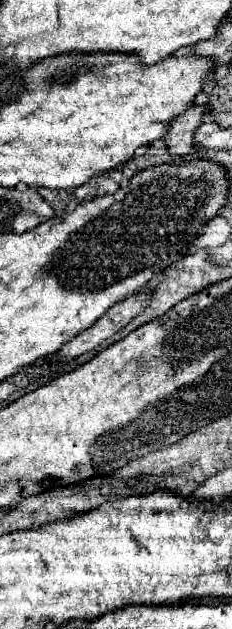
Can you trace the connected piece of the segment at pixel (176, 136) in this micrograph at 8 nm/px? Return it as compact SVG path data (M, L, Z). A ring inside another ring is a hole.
M191 105L187 111L183 111L179 117L175 117L171 123L169 123L169 129L167 133L163 135L163 141L165 141L165 147L169 151L169 155L173 157L181 157L181 155L187 155L187 153L193 153L191 149L191 137L195 133L195 129L207 119L207 109L205 107L197 107L197 105Z

